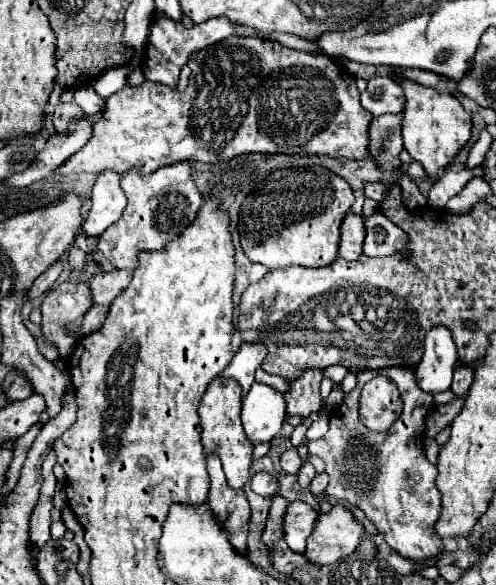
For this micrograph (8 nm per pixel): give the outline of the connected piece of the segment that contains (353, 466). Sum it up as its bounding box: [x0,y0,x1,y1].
[308,369,444,563]

